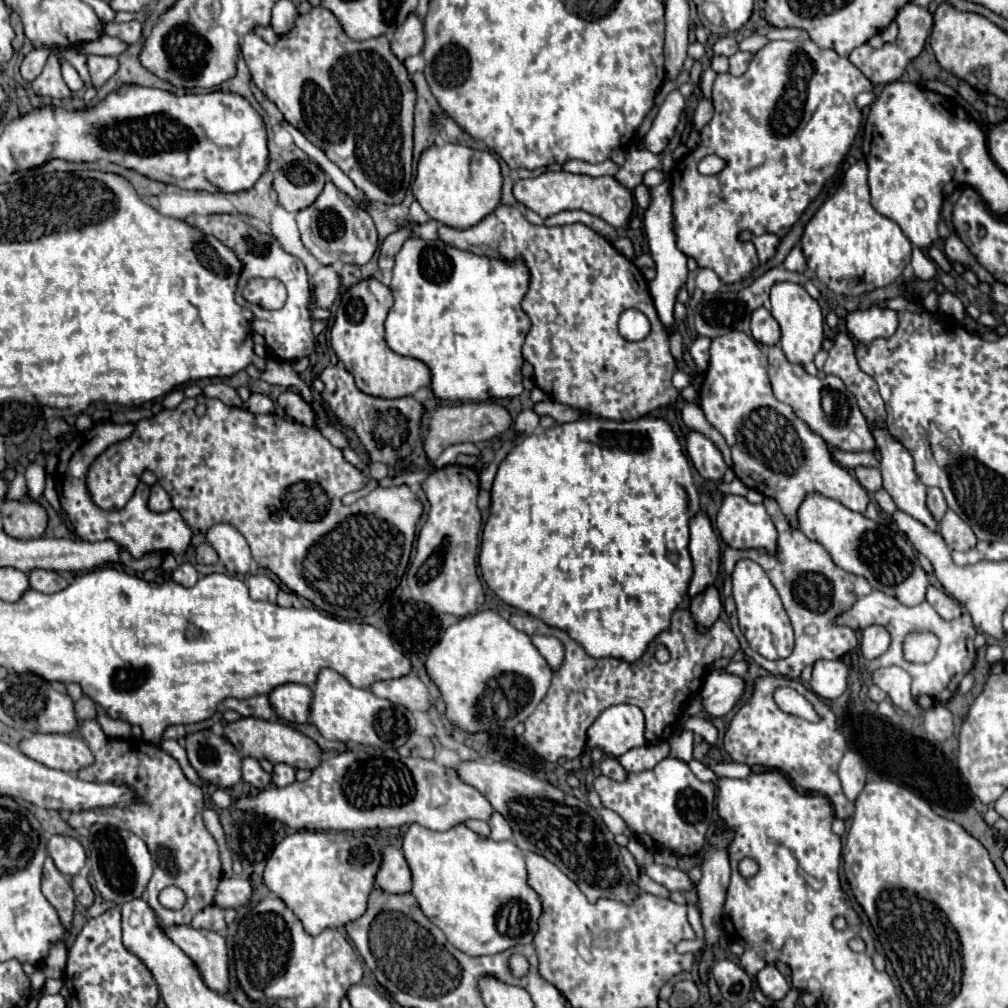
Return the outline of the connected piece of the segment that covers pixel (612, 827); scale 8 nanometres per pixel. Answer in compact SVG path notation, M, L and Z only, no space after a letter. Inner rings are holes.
M602 808L602 810L600 810L600 816L602 816L604 824L608 826L608 830L610 830L612 834L630 836L630 828L626 828L626 822L624 822L616 812L612 812L612 810L608 810L608 808Z

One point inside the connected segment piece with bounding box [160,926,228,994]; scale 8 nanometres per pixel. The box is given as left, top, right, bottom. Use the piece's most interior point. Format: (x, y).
(207, 950)

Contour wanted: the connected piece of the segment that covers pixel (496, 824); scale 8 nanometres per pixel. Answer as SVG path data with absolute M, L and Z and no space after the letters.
M494 812L490 816L488 824L490 824L490 830L492 830L492 834L490 834L492 840L510 840L512 838L512 828L508 826L508 822L504 820L504 816L500 812Z

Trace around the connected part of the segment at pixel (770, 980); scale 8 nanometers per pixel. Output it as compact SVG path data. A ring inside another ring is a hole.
M764 966L756 974L756 984L762 990L762 994L768 996L770 1000L782 1000L790 990L786 978L776 970L776 966Z

